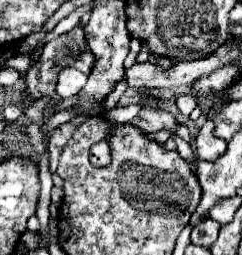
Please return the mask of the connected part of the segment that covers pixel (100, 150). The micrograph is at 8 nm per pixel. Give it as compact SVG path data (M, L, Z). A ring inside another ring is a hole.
M99 142L91 146L91 160L95 166L107 166L111 162L111 154L109 154L109 144L107 142Z

